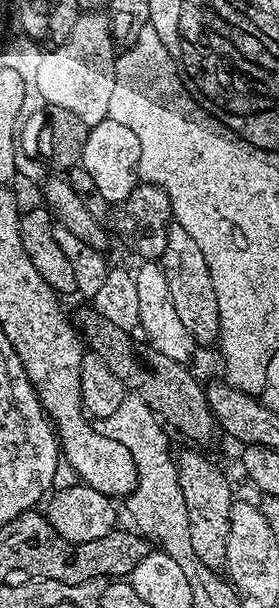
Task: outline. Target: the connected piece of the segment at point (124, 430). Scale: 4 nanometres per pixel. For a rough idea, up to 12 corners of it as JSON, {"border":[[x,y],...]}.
{"border":[[136,393],[93,421],[134,460],[136,488],[181,488],[169,433]]}

